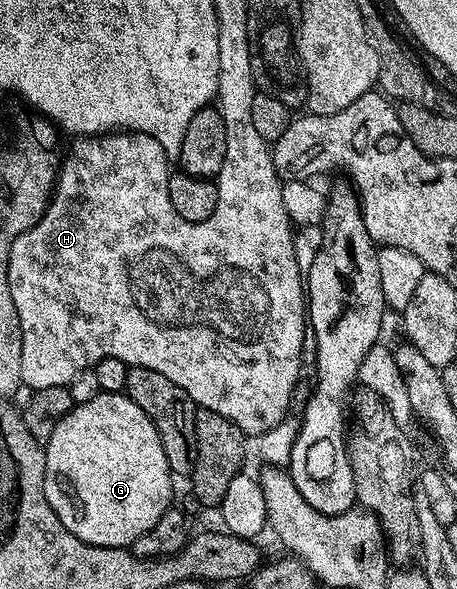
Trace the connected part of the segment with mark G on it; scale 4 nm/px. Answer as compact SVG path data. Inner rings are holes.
M98 391L96 398L83 404L74 405L70 409L70 413L56 426L56 430L52 430L44 447L46 450L44 494L48 498L48 506L52 506L56 518L60 518L60 522L69 532L76 534L76 538L80 538L92 546L130 548L136 542L136 538L140 538L140 534L144 534L144 530L152 530L152 526L156 526L156 522L160 522L160 514L164 514L172 507L173 500L170 499L174 496L173 482L175 483L175 481L172 479L172 473L168 466L168 458L164 458L164 446L160 442L160 434L156 430L156 426L152 426L152 418L148 418L148 414L144 414L144 410L140 410L140 406L136 406L136 402L132 402L132 398L127 396L125 392Z

